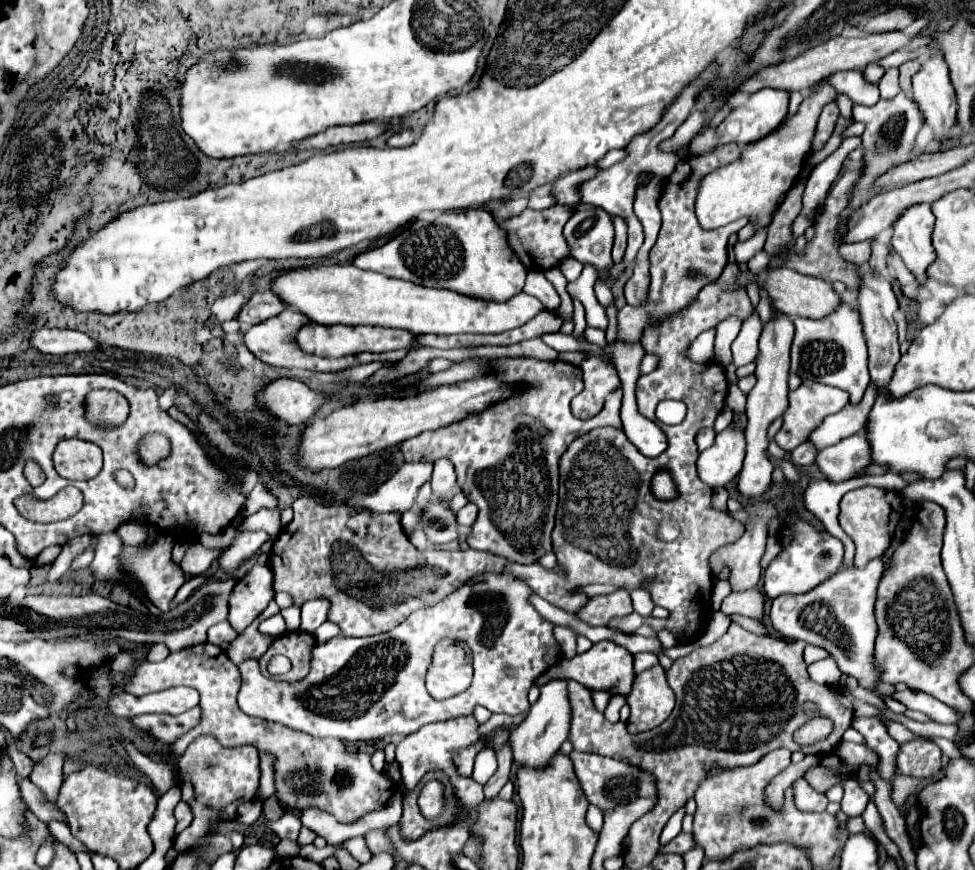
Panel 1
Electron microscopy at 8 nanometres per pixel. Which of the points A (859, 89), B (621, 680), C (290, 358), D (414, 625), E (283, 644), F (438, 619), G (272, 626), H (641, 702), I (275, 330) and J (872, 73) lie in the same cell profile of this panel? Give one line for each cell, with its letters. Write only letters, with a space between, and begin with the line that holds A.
A
B
C I
D F
E
G
H
J

